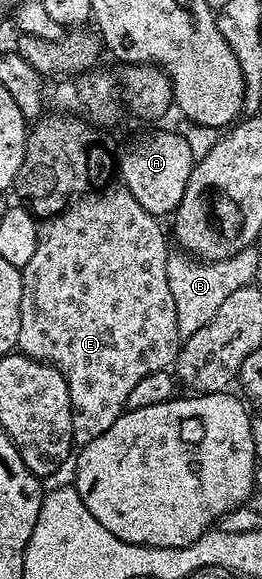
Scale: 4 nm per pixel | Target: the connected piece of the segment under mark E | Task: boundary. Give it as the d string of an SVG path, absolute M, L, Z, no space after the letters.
M118 189L105 190L102 194L86 193L70 202L62 214L44 219L37 227L35 252L31 255L31 260L27 260L27 264L20 267L23 300L21 301L17 350L29 358L34 358L37 362L46 362L48 366L54 366L63 376L63 380L67 380L67 388L73 405L73 445L77 448L91 444L91 440L99 440L99 436L103 436L103 432L107 432L107 428L111 428L111 424L115 424L117 417L124 414L127 409L125 405L127 396L131 396L135 384L139 384L139 380L143 380L143 376L151 376L151 372L169 370L176 363L177 354L181 350L183 341L179 332L179 322L176 320L175 299L167 282L167 262L171 247L165 243L166 227L164 230L160 226L162 223L159 218L151 212L147 212L129 190Z

